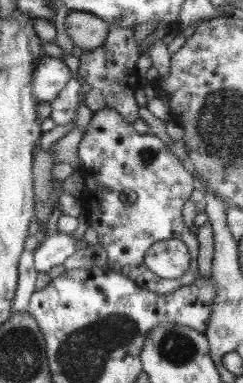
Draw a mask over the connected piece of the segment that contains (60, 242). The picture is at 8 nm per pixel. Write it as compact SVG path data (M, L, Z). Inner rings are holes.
M48 233L43 242L33 250L33 266L36 272L48 272L53 266L63 265L67 258L74 255L75 240L71 234Z

